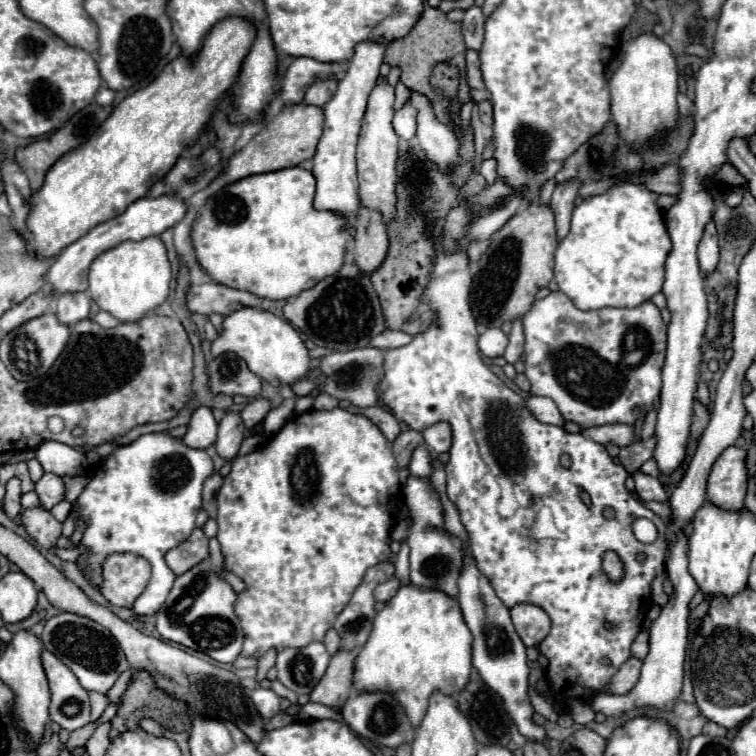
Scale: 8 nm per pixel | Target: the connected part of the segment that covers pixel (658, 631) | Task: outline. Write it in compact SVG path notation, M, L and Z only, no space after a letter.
M683 532L677 534L677 542L673 544L669 552L669 560L665 562L665 570L669 580L673 582L675 592L671 594L671 600L667 606L661 608L659 618L649 628L649 654L643 660L641 678L637 686L623 696L617 694L595 694L589 700L589 706L595 712L601 712L605 716L621 716L623 712L635 710L635 708L657 708L657 710L673 710L683 684L683 662L685 662L685 650L687 650L687 620L689 620L689 600L699 590L693 576L687 570L687 538Z

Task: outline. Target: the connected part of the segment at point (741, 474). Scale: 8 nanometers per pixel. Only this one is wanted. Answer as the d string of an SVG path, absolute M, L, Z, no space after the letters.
M729 446L713 464L707 480L707 502L737 512L745 498L745 450Z

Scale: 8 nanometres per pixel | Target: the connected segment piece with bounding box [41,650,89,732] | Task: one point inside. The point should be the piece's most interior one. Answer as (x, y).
(69, 707)

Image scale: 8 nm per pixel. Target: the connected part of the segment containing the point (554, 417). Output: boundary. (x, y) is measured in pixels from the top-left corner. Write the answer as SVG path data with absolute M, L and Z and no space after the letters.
M529 396L525 400L525 408L543 424L557 424L561 426L565 420L561 418L557 406L553 404L553 400L549 398L537 398L537 396Z

